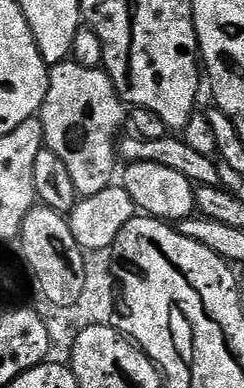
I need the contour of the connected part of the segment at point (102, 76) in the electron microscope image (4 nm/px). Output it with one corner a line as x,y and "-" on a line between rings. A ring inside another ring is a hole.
72,61
52,64
47,97
39,118
45,134
45,147
67,165
78,196
103,193
103,189
114,182
113,174
119,164
121,126
127,123
126,104
117,96
109,74
101,67
84,67

